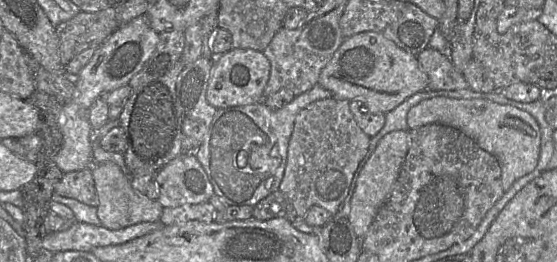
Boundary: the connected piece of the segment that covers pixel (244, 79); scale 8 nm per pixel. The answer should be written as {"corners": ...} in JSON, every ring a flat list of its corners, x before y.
{"corners":[[230,49,214,58,206,100,216,109,246,106,264,102,264,89,270,75,270,62,263,52,252,49]]}

